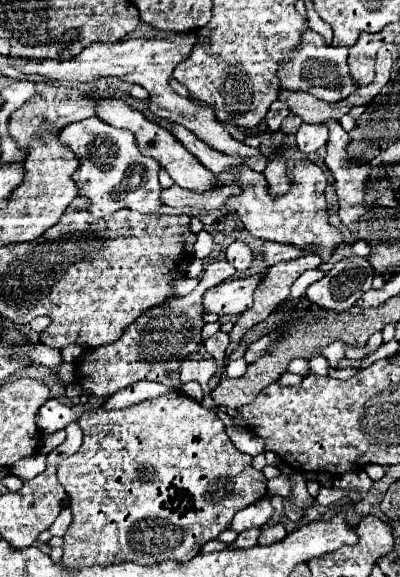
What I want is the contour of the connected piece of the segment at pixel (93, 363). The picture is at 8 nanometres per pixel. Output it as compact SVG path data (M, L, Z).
M215 260L211 262L199 286L183 296L181 300L175 298L169 304L161 304L155 308L149 308L139 316L137 322L125 328L125 334L109 344L85 350L79 360L75 362L79 366L79 384L83 386L83 392L91 398L109 398L117 390L131 386L137 380L155 380L169 388L179 388L179 364L173 364L175 360L183 360L189 354L197 352L201 344L201 328L203 328L203 310L199 306L201 294L207 288L213 288L225 280L229 280L235 274L235 268L227 260Z

